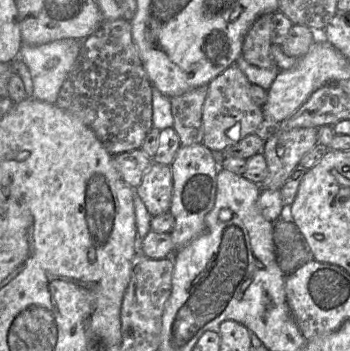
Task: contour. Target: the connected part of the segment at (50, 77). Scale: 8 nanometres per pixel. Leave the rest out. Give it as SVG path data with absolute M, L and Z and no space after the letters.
M67 38L39 46L22 45L18 60L22 60L30 71L34 86L33 98L51 104L57 102L60 89L80 54L83 41Z

